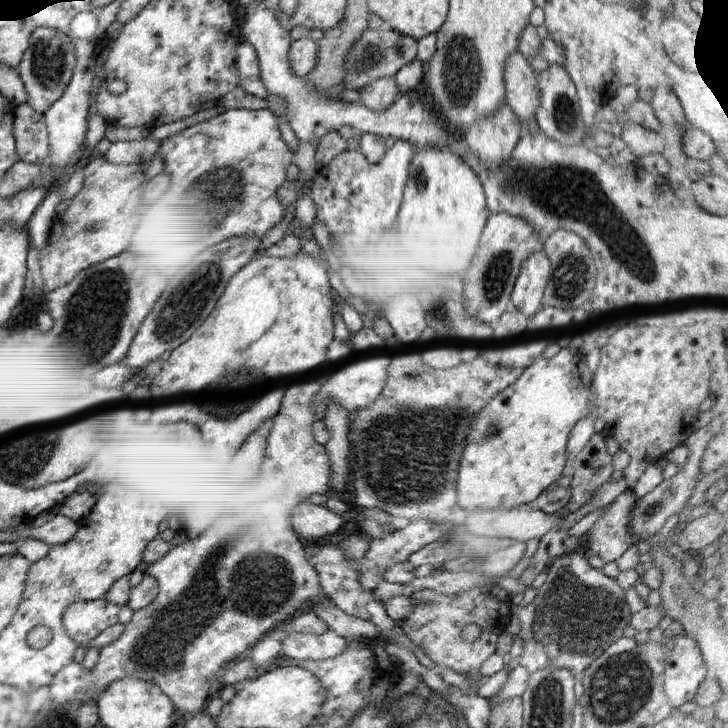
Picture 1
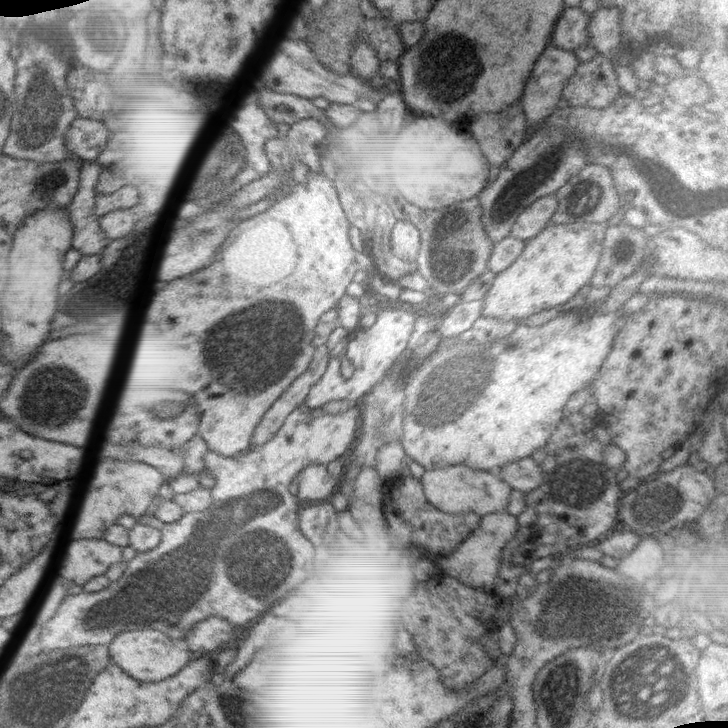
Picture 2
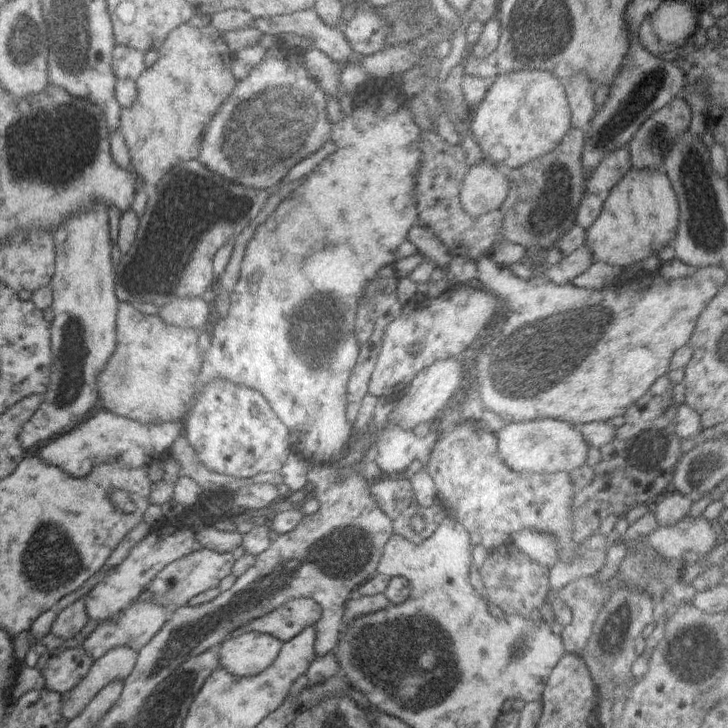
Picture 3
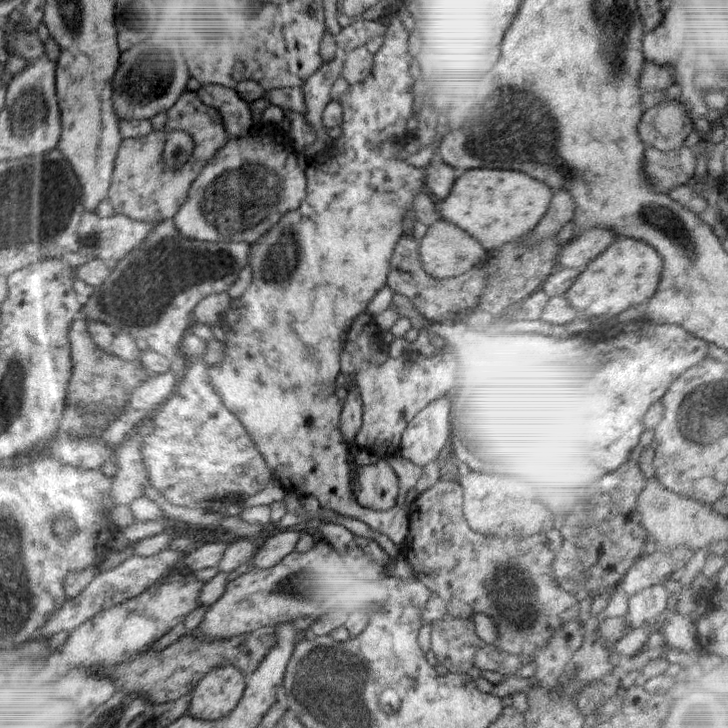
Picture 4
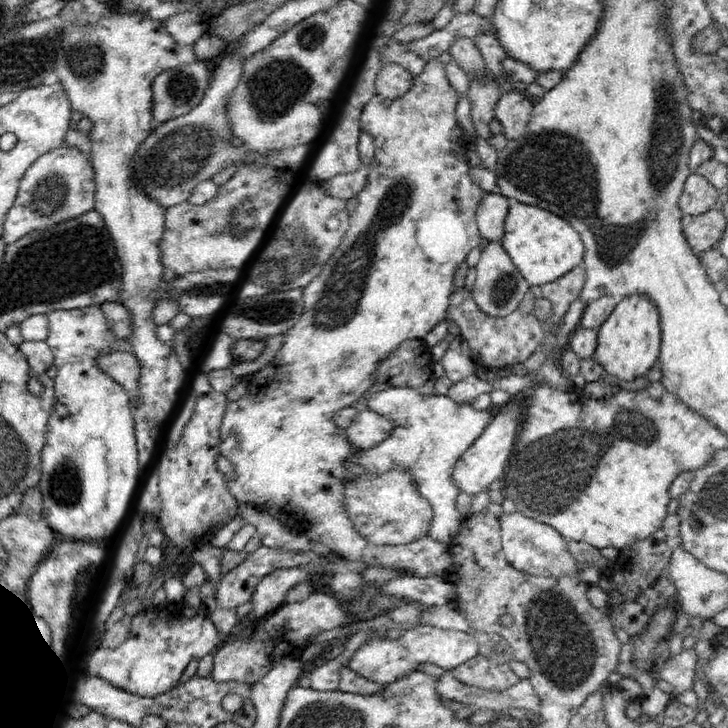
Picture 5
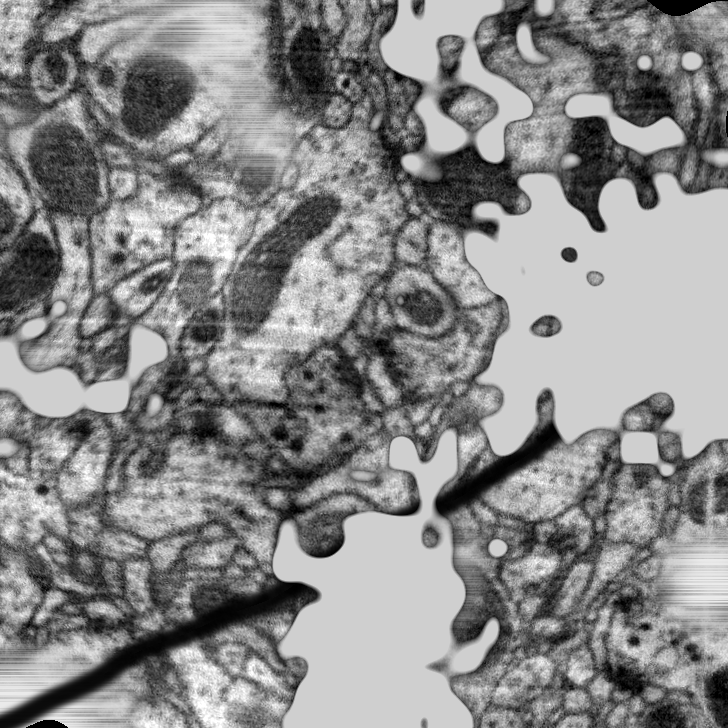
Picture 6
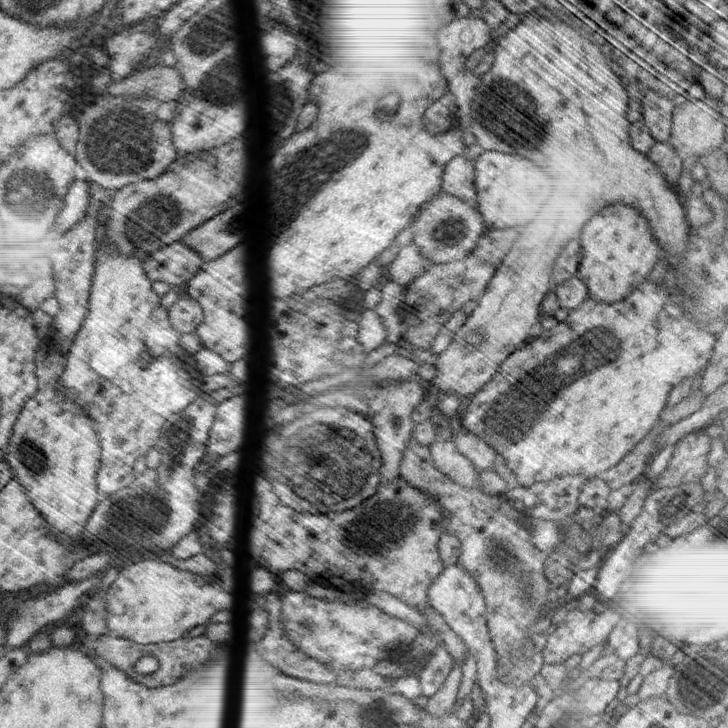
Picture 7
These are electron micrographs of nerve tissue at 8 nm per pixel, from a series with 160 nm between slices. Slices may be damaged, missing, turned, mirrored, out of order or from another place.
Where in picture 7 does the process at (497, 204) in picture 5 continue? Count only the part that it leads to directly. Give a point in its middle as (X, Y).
(460, 181)

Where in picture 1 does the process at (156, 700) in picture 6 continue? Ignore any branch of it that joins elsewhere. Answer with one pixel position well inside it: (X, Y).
(130, 709)

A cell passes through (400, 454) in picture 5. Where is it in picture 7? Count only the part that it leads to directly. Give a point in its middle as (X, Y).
(390, 407)

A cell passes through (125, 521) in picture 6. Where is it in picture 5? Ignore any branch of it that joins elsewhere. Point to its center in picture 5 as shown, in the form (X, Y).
(378, 291)

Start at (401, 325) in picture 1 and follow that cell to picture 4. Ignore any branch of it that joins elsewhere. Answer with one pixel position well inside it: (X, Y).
(448, 253)

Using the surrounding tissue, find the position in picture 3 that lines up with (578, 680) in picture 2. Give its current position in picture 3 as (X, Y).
(627, 649)

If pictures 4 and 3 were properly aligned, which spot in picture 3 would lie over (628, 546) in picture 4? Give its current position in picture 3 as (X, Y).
(657, 464)

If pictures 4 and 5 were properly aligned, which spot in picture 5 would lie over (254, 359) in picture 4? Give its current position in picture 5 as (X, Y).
(262, 390)

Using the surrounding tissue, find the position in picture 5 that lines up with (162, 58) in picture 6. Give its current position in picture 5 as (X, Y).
(284, 66)

